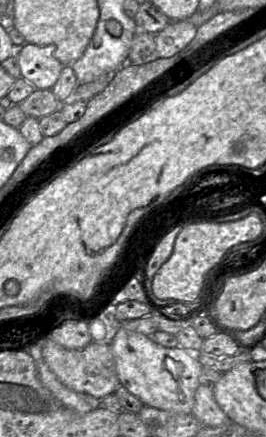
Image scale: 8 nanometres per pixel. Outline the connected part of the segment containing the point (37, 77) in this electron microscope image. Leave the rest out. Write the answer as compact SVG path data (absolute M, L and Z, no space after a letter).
M25 43L16 47L21 78L35 89L51 90L59 79L63 64L53 55L49 47Z

